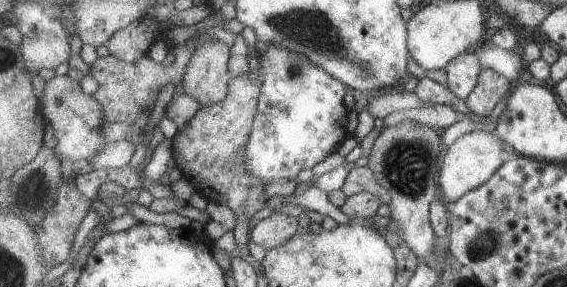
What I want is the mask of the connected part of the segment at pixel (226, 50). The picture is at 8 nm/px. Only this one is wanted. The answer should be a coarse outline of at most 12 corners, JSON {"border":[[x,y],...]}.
{"border":[[232,46],[193,52],[181,83],[201,108],[227,98]]}

